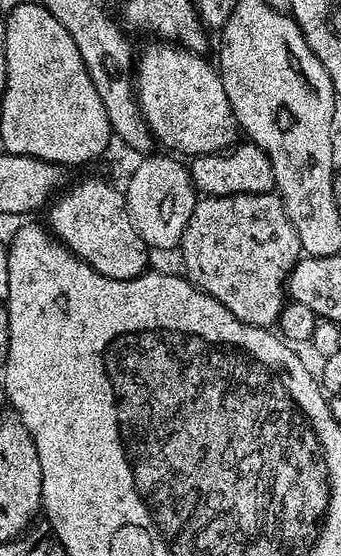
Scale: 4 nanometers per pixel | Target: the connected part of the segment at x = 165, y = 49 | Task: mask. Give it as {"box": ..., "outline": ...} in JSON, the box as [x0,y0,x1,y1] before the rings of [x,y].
{"box":[133,42,237,158],"outline":[[[151,42],[151,45],[137,56],[137,71],[133,76],[135,98],[139,101],[147,129],[158,143],[160,140],[167,147],[164,149],[175,154],[183,151],[182,155],[187,158],[225,152],[237,140],[235,115],[229,106],[225,86],[221,82],[216,65],[212,61],[210,64],[207,58],[206,55],[190,52],[188,48],[180,48],[170,42]]]}

